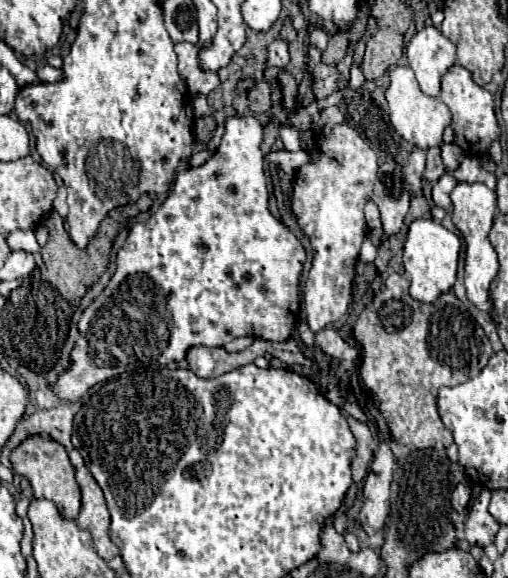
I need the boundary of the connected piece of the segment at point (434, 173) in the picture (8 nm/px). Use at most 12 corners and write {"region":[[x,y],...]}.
{"region":[[430,148],[424,178],[436,182],[446,172],[440,148]]}

